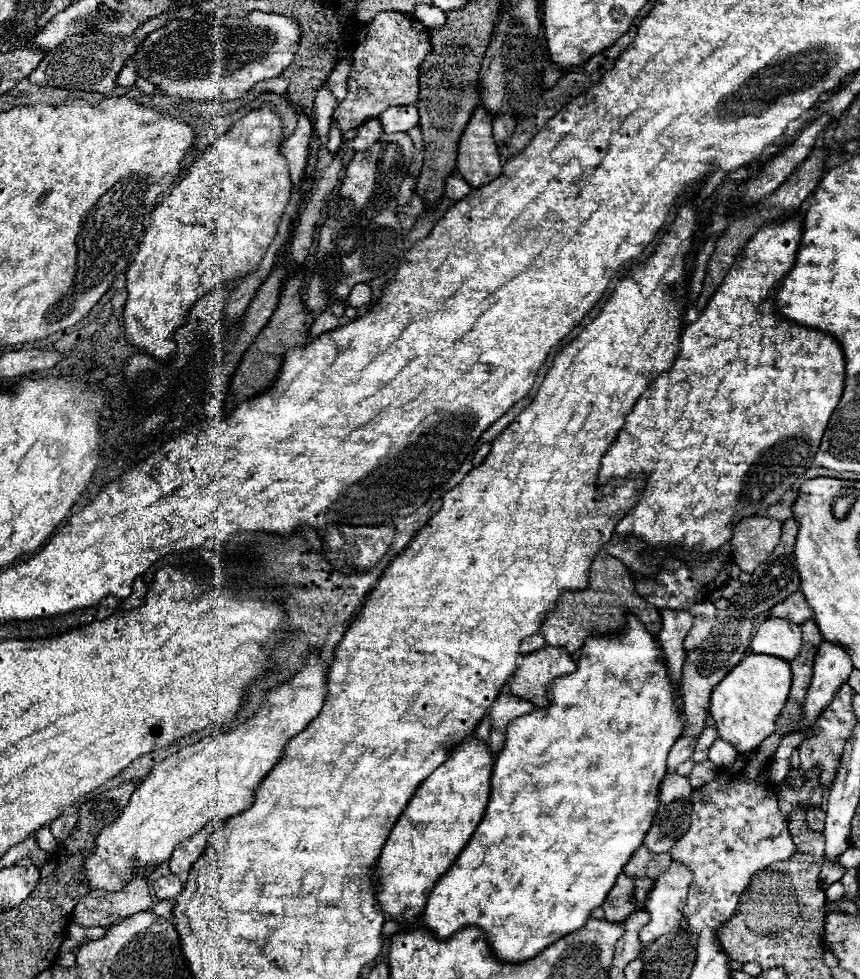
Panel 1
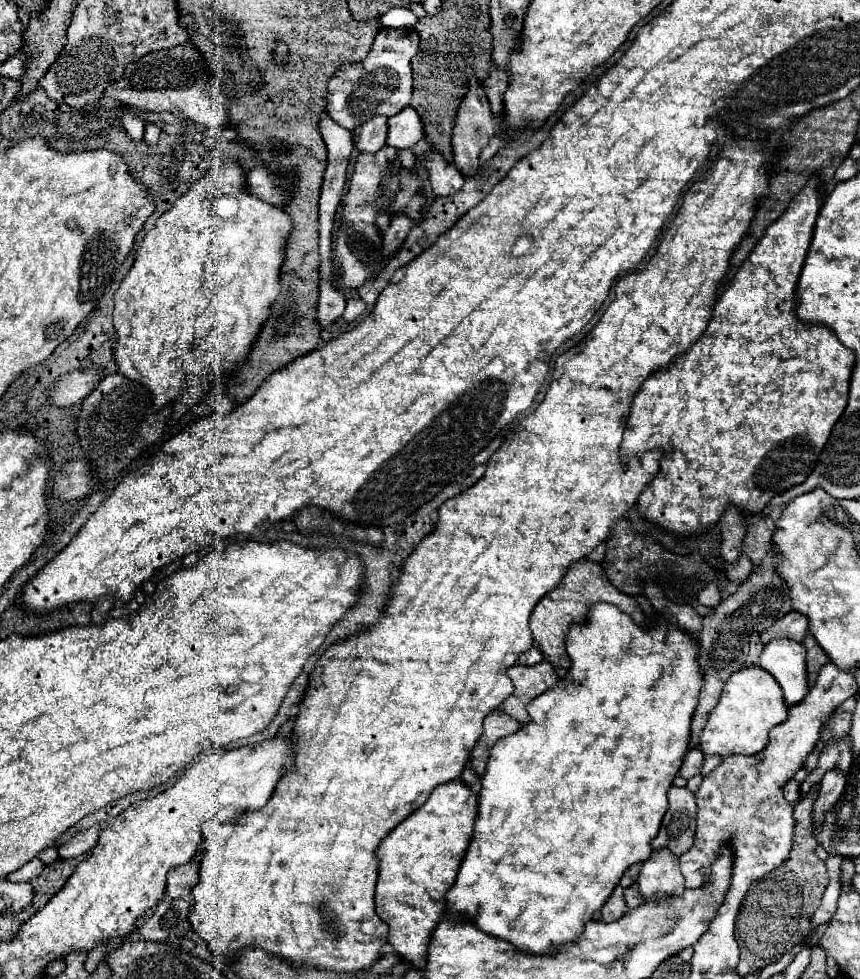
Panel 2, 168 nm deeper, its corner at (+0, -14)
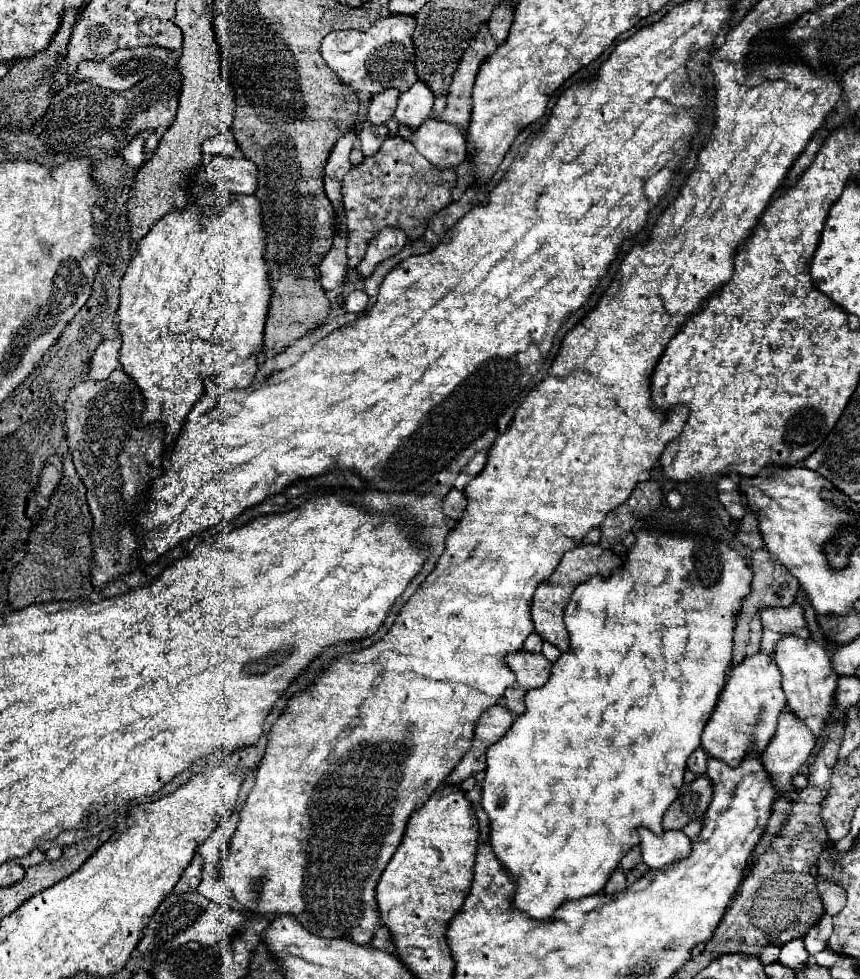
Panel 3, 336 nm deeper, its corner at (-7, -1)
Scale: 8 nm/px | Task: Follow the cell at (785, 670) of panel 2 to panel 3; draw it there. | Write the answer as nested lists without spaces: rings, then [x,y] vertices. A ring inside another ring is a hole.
[[[784,635],[776,643],[772,657],[774,657],[774,661],[780,667],[782,677],[784,677],[782,689],[786,693],[788,707],[814,731],[814,735],[818,739],[820,731],[822,731],[822,727],[830,715],[832,693],[836,691],[836,683],[838,683],[838,675],[830,667],[828,651],[812,637],[802,639],[802,637]]]

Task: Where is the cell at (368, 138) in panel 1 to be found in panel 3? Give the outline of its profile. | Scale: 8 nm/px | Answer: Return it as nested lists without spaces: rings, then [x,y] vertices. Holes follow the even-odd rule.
[[[388,89],[376,97],[372,97],[370,109],[368,109],[368,121],[372,121],[372,125],[384,125],[390,117],[394,117],[394,109],[398,105],[398,91],[396,89]]]

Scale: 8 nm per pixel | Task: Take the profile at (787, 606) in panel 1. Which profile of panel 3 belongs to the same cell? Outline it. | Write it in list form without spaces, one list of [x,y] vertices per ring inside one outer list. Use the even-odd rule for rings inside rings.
[[[794,603],[792,607],[768,607],[760,611],[764,637],[762,637],[762,649],[774,651],[776,641],[784,633],[792,633],[798,637],[810,637],[810,627],[804,617],[804,605]]]

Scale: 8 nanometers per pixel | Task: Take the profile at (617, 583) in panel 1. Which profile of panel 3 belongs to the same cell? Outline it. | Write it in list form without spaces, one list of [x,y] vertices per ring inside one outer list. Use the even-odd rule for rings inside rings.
[[[578,545],[576,549],[568,551],[560,565],[556,567],[556,571],[550,575],[550,579],[546,579],[534,593],[534,599],[532,599],[532,621],[534,621],[534,627],[536,627],[536,633],[544,639],[544,641],[550,641],[554,647],[558,647],[560,651],[568,651],[570,649],[570,637],[568,637],[568,631],[566,631],[566,625],[562,621],[564,617],[564,609],[574,593],[574,589],[588,581],[590,577],[594,575],[600,575],[600,577],[610,577],[616,569],[620,569],[624,563],[622,559],[610,551],[610,549],[604,549],[600,545]]]

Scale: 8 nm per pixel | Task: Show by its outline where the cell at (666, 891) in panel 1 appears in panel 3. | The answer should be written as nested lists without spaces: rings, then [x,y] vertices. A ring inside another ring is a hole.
[[[640,827],[638,835],[642,859],[650,869],[660,869],[670,863],[678,863],[686,859],[692,851],[692,841],[682,831],[664,831],[662,835],[654,835],[652,831]]]

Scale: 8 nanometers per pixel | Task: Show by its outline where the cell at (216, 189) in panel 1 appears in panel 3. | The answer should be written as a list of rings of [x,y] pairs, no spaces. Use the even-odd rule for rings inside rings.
[[[236,195],[234,201],[230,201],[224,211],[214,213],[212,207],[198,207],[194,203],[190,203],[184,209],[176,209],[172,213],[166,213],[166,217],[162,217],[156,225],[152,225],[152,229],[144,235],[144,239],[140,239],[136,255],[132,257],[124,277],[120,279],[120,307],[118,307],[118,331],[122,335],[122,349],[120,349],[120,365],[122,369],[138,383],[138,387],[142,389],[142,395],[146,397],[146,407],[144,407],[144,421],[152,423],[152,421],[162,421],[166,423],[166,447],[172,447],[172,441],[178,437],[188,411],[194,407],[194,403],[198,401],[198,397],[206,395],[206,381],[214,383],[214,385],[222,385],[228,391],[236,391],[242,387],[248,387],[250,381],[254,379],[256,371],[258,371],[258,353],[262,349],[262,339],[264,339],[264,325],[268,319],[268,305],[272,299],[272,281],[270,281],[270,269],[268,269],[268,261],[266,261],[266,233],[264,233],[264,221],[260,221],[260,201],[256,201],[256,195]],[[226,319],[248,319],[246,325],[242,323],[234,323],[234,321],[226,321]]]

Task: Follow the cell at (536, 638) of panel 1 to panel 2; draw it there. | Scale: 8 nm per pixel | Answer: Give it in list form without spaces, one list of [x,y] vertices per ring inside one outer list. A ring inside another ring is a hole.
[[[533,646],[531,650],[527,650],[527,652],[523,652],[523,654],[519,656],[519,664],[537,664],[537,662],[541,662],[541,660],[543,660],[543,654],[539,652],[537,646]]]

